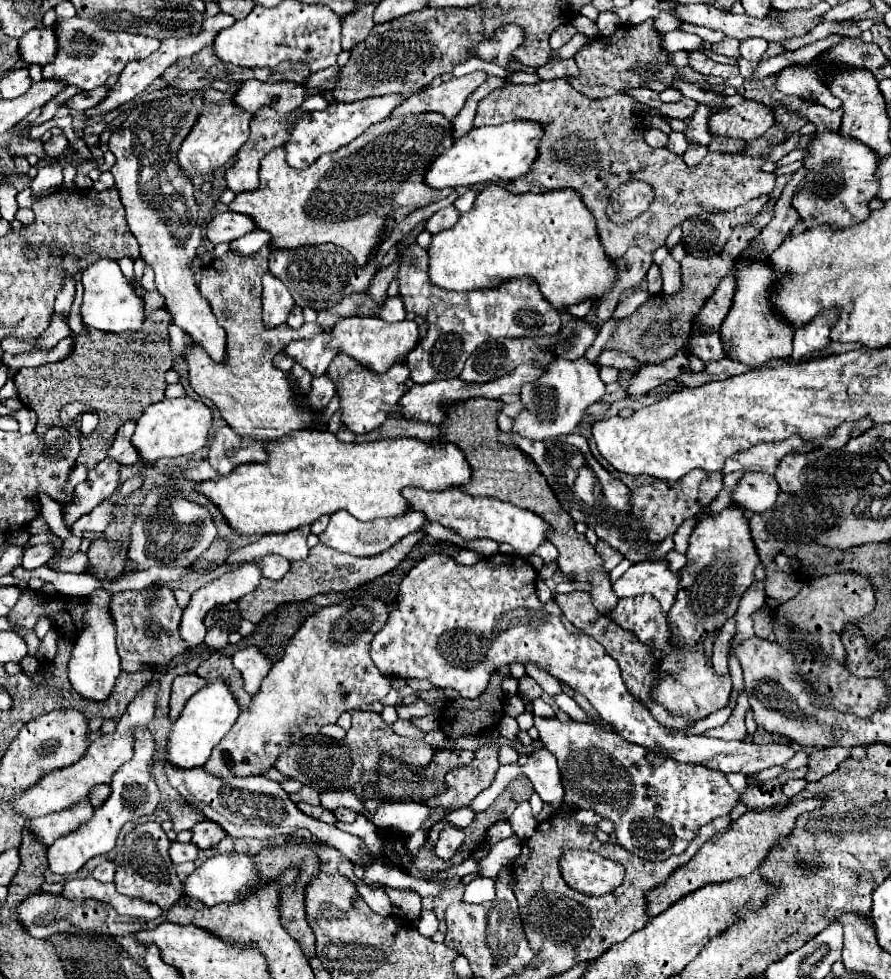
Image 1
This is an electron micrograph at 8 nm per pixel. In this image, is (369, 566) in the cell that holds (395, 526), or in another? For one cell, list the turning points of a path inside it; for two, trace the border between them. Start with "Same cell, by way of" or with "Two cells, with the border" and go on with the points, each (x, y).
Two cells, with the border (334, 549), (354, 557), (376, 556), (384, 551), (388, 551), (390, 547), (396, 546), (396, 543), (405, 539), (408, 535), (423, 530)

